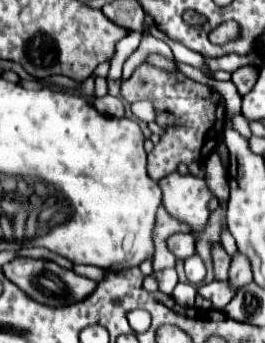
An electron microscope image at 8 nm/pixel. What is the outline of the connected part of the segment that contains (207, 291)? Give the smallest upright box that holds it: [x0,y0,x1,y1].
[199,281,237,311]

